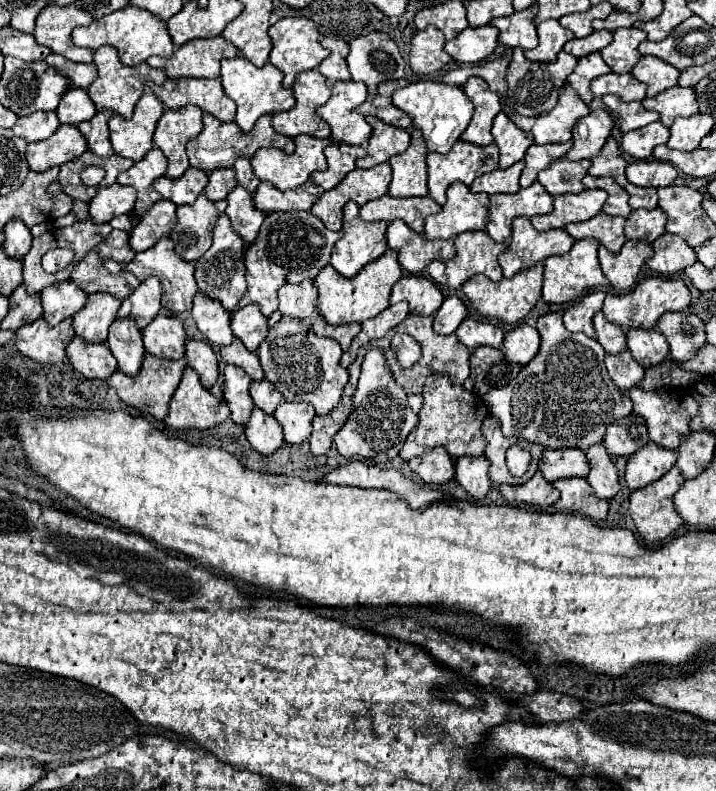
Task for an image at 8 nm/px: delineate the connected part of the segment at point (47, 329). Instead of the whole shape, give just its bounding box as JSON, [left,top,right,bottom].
[15,318,75,364]

